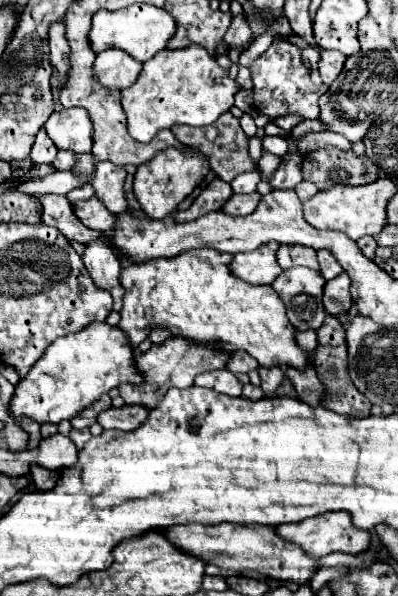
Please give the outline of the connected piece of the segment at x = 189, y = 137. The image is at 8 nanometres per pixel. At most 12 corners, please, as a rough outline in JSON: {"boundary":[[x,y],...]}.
{"boundary":[[225,112],[209,128],[177,126],[181,144],[197,148],[225,182],[259,172],[249,138]]}

